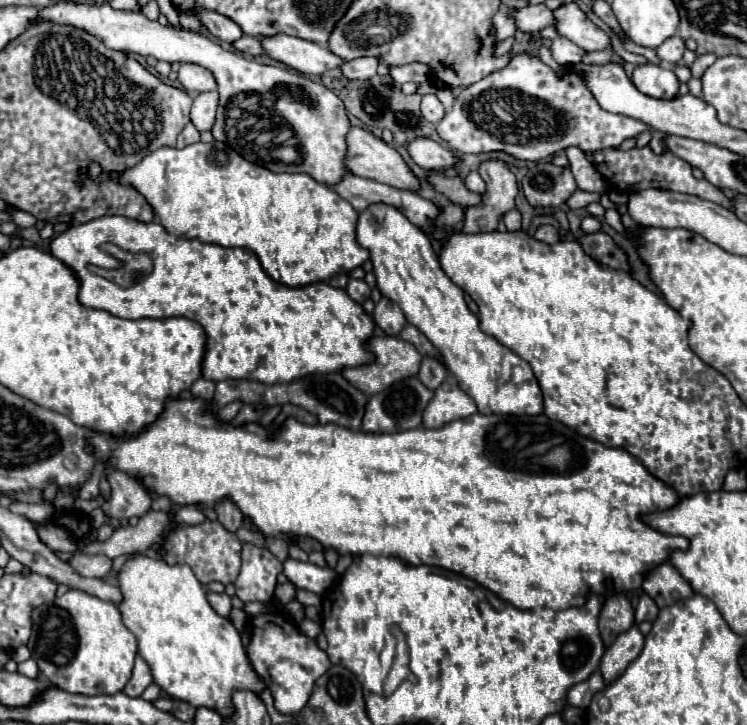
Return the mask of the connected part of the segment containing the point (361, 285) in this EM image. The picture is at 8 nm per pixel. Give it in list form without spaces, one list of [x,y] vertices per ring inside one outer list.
[[[350,279],[348,285],[346,285],[346,293],[348,293],[354,301],[362,303],[362,301],[366,301],[366,299],[370,297],[370,287],[366,285],[364,279]]]

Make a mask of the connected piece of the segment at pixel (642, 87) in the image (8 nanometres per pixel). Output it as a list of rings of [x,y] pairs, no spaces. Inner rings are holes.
[[[654,63],[638,65],[632,81],[640,93],[654,99],[676,99],[680,95],[680,81],[674,71]]]

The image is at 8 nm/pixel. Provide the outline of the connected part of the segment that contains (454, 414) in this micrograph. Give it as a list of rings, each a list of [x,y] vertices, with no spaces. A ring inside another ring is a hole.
[[[442,383],[436,389],[434,399],[428,403],[428,409],[424,411],[424,427],[440,429],[446,423],[456,421],[460,417],[468,417],[472,413],[476,413],[476,403],[458,385]]]

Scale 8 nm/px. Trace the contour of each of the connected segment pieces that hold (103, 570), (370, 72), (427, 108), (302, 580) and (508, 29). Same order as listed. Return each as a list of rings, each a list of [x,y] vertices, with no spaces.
[[[76,555],[70,565],[84,577],[106,577],[112,573],[112,559],[106,555]]]
[[[358,57],[356,61],[348,61],[342,65],[342,75],[348,81],[366,81],[368,77],[376,75],[378,61],[372,61],[372,57]]]
[[[424,95],[422,97],[422,115],[426,121],[430,123],[438,123],[442,117],[444,117],[444,107],[442,103],[438,101],[436,95]]]
[[[286,559],[282,563],[282,573],[292,581],[298,589],[306,589],[312,593],[322,595],[326,589],[334,585],[338,579],[338,573],[330,567],[318,567],[314,563],[302,563],[296,559]]]
[[[506,7],[500,13],[496,13],[494,25],[496,25],[496,37],[498,37],[498,41],[504,41],[506,37],[512,37],[516,33],[514,11],[516,11],[514,7]]]

